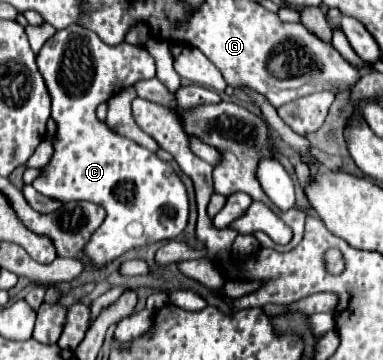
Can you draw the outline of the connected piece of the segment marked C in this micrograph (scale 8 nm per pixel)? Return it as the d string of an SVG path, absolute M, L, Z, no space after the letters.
M72 24L68 28L56 30L52 38L48 38L38 52L38 70L42 72L48 92L52 96L52 118L56 120L56 144L54 144L54 156L50 164L44 168L44 174L34 180L34 188L48 196L56 198L60 202L68 200L90 200L106 210L106 220L102 226L90 236L90 240L84 244L84 256L88 256L88 270L104 268L112 260L120 258L124 252L132 248L140 248L152 242L160 240L174 240L188 222L188 196L182 180L174 172L174 168L168 162L162 162L154 152L138 146L136 142L122 138L114 134L110 128L106 128L104 122L96 118L96 106L100 102L106 102L116 92L134 86L140 80L148 80L156 76L156 60L152 54L140 46L140 44L104 44L96 32L82 28L80 24Z

